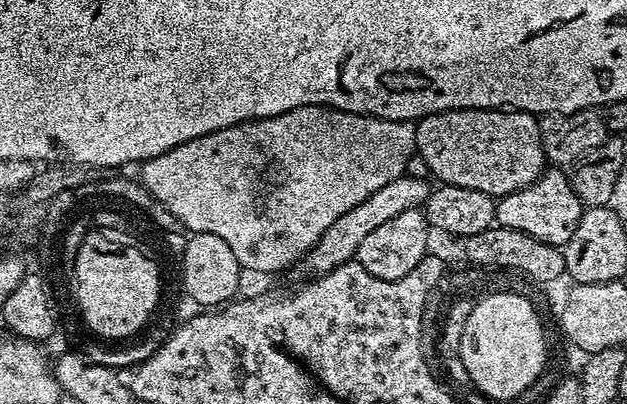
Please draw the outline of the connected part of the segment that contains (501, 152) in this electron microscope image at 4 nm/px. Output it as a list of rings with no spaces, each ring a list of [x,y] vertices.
[[[476,109],[474,111],[442,111],[427,115],[424,119],[415,123],[415,149],[421,156],[425,157],[429,165],[431,175],[439,178],[438,182],[443,185],[457,185],[465,189],[477,189],[481,193],[492,197],[502,197],[513,193],[517,189],[525,189],[533,181],[537,181],[548,166],[547,153],[543,145],[543,132],[539,129],[539,119],[529,111],[516,111],[514,109]]]

